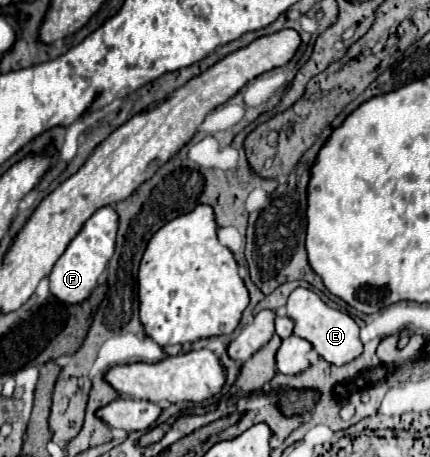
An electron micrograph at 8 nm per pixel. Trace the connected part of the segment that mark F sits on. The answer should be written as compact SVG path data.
M104 206L104 208L96 210L94 216L78 232L78 236L68 244L66 252L60 256L60 260L54 264L54 268L50 272L50 292L58 300L62 300L66 304L80 304L90 296L100 274L104 272L104 268L108 266L108 260L114 254L116 232L118 232L116 210L112 206Z

